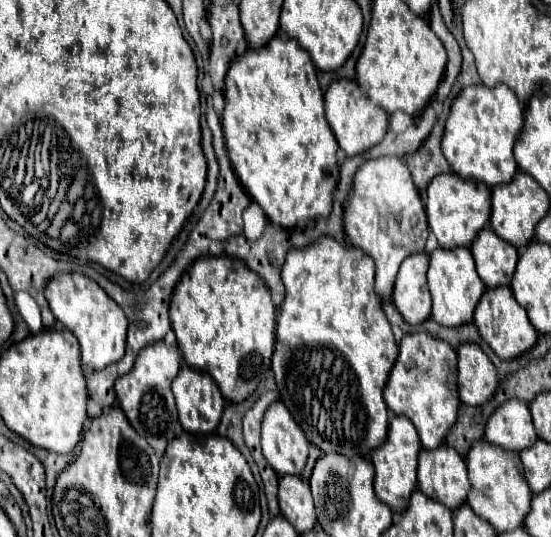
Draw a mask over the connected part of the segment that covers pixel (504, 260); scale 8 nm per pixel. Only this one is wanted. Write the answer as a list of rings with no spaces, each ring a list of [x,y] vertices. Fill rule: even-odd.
[[[485,226],[477,234],[471,252],[475,256],[477,272],[489,288],[511,286],[513,272],[519,258],[515,246],[501,240],[499,236],[495,236],[495,232],[491,232],[489,226]]]

